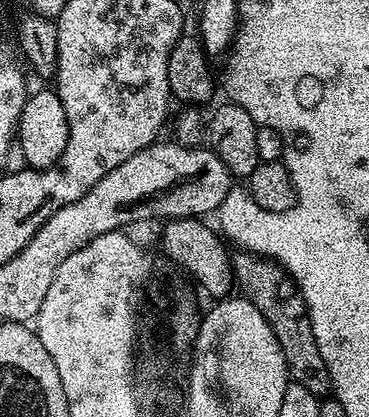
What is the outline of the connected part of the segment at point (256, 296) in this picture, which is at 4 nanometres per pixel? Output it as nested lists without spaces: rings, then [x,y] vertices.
[[[237,250],[232,255],[232,273],[242,290],[243,298],[251,300],[274,329],[278,341],[284,347],[291,382],[310,389],[317,397],[324,397],[333,390],[332,374],[318,351],[314,329],[310,325],[308,306],[292,276],[274,259],[255,255],[252,251]]]

